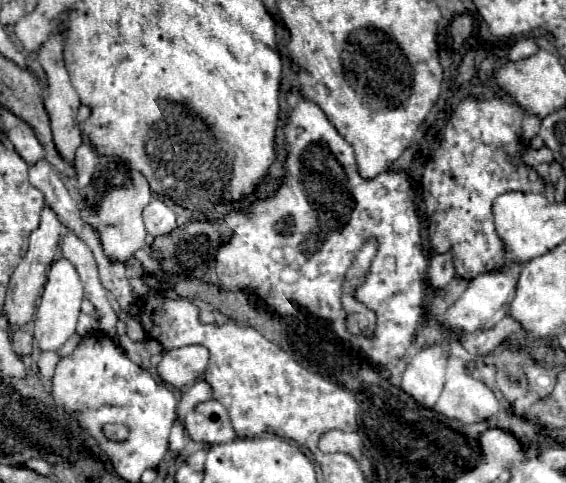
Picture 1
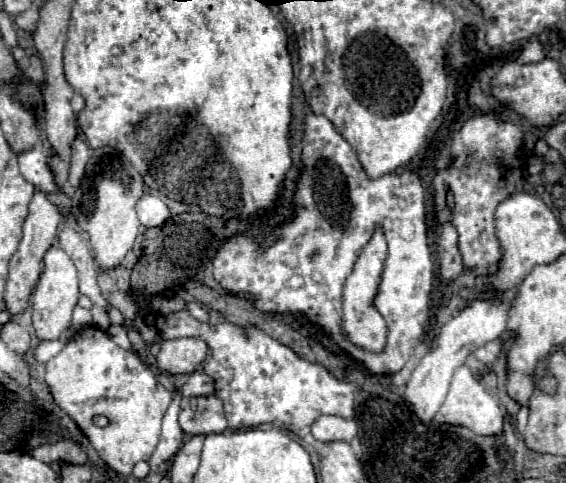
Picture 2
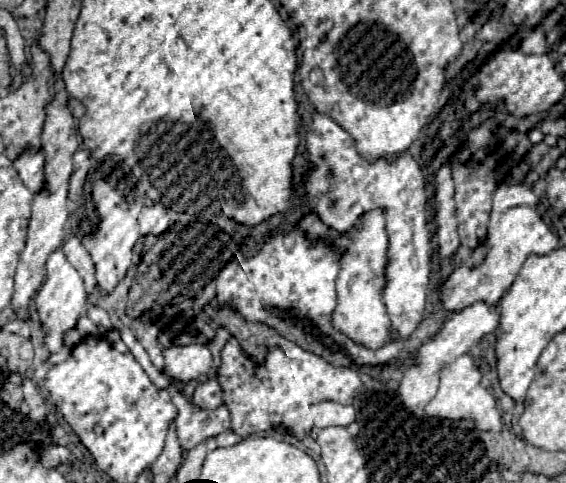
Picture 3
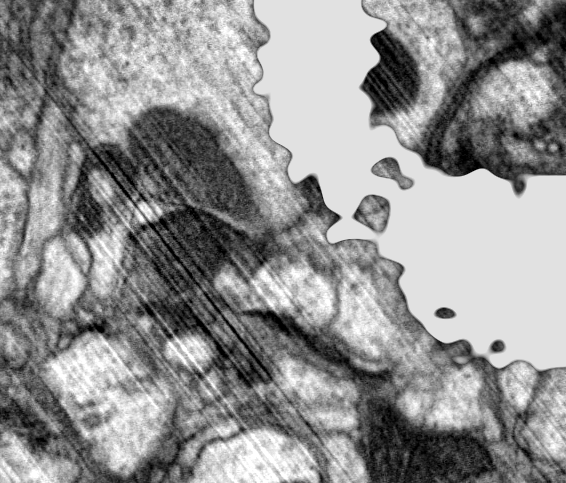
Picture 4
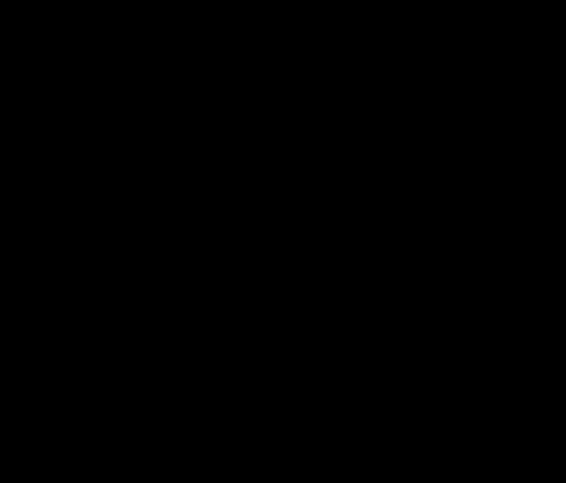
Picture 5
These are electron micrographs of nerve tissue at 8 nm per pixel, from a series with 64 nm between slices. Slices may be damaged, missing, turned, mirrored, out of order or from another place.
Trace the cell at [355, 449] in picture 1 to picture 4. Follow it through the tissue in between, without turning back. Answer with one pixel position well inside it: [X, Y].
[327, 419]

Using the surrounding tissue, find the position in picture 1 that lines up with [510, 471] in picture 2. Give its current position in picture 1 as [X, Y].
[505, 463]

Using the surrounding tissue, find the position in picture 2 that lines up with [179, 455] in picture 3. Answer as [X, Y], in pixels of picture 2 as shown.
[176, 446]

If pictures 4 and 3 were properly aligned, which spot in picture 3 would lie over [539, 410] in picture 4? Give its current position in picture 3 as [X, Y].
[536, 401]

